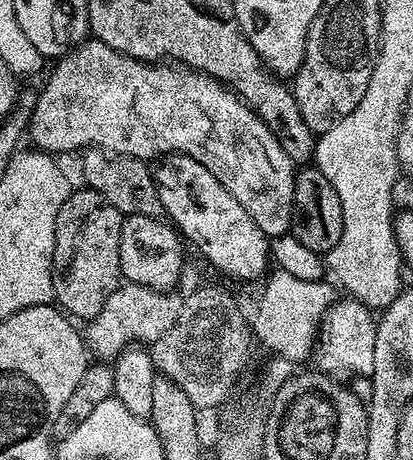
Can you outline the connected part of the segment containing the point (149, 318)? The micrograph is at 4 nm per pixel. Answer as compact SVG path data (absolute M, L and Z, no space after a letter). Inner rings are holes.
M121 283L112 291L110 298L106 298L100 313L87 321L88 329L83 329L82 335L89 353L93 357L108 360L119 356L120 351L137 341L134 339L138 336L148 340L146 342L159 340L178 318L181 297L174 293L142 284Z

